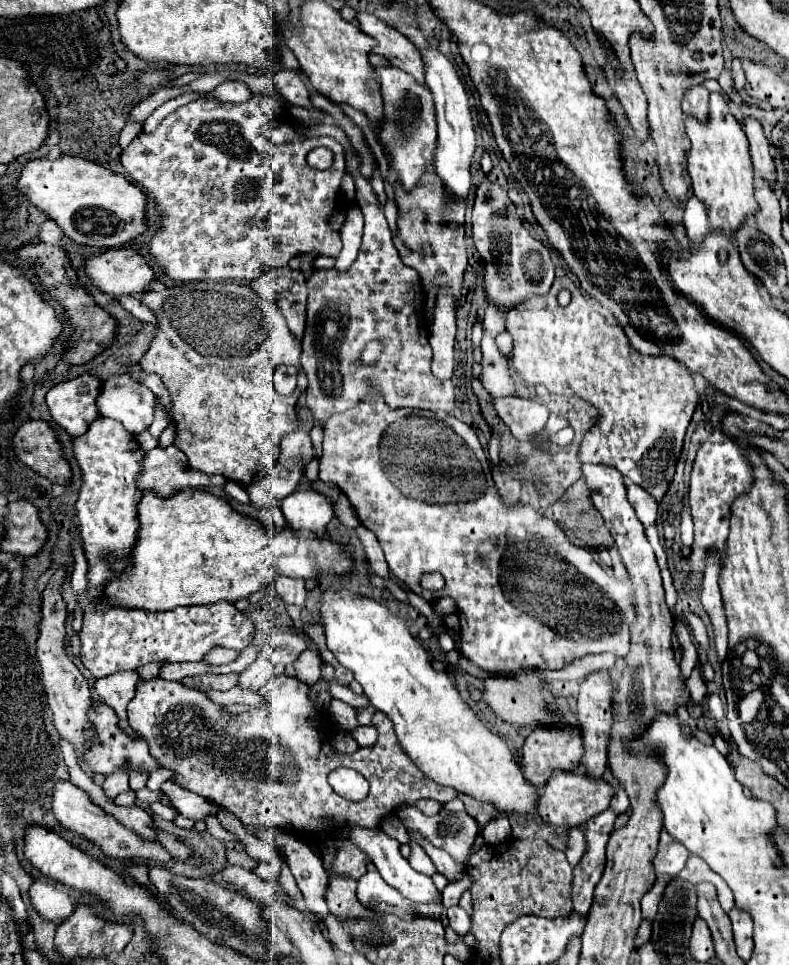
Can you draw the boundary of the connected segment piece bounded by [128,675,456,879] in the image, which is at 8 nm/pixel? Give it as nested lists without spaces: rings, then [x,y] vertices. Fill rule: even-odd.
[[[278,675],[266,683],[264,691],[266,693],[262,705],[250,707],[246,713],[232,715],[224,711],[224,705],[214,703],[204,693],[188,689],[182,683],[164,681],[160,677],[152,681],[140,679],[136,697],[128,703],[128,721],[130,727],[144,741],[148,741],[150,755],[158,761],[158,765],[176,773],[172,777],[176,785],[228,809],[244,823],[248,833],[256,835],[256,831],[260,829],[288,831],[302,837],[318,851],[320,847],[332,845],[334,859],[326,869],[328,877],[336,875],[346,879],[360,879],[366,873],[366,865],[370,863],[370,857],[345,838],[344,832],[348,825],[378,829],[382,819],[396,815],[396,809],[400,809],[402,805],[414,805],[418,799],[434,799],[440,805],[446,805],[456,797],[454,789],[436,785],[410,761],[410,757],[398,747],[392,721],[382,711],[376,711],[372,717],[372,725],[378,731],[378,741],[370,747],[360,747],[354,755],[342,755],[332,747],[324,747],[320,751],[320,745],[330,745],[326,731],[334,729],[334,723],[330,721],[326,711],[320,711],[314,707],[314,703],[310,703],[310,687],[306,683],[298,681],[296,677]],[[378,745],[386,745],[386,753]],[[338,767],[350,767],[362,773],[370,784],[370,795],[359,802],[352,802],[334,793],[334,789],[328,785],[328,773]],[[320,819],[330,819],[330,829],[326,829]]]

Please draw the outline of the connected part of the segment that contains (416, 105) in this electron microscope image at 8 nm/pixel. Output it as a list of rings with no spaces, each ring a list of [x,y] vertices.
[[[380,67],[376,69],[382,81],[382,97],[384,97],[384,119],[380,137],[390,153],[390,169],[388,181],[402,189],[412,189],[418,177],[424,173],[426,165],[432,161],[432,151],[436,147],[436,113],[432,93],[426,85],[418,85],[414,77],[400,71],[398,67]]]

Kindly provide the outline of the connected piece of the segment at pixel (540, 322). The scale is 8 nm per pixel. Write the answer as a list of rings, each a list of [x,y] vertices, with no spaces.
[[[548,293],[510,309],[506,331],[514,339],[512,363],[528,385],[544,383],[550,393],[580,397],[602,413],[582,443],[578,455],[582,465],[612,465],[660,503],[674,477],[684,433],[698,405],[694,379],[668,355],[650,357],[632,349],[618,323],[610,325],[584,297],[580,301],[584,305],[560,309],[556,293]]]

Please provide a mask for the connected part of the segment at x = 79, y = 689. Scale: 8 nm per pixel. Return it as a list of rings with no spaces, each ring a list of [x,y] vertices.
[[[60,567],[58,571],[54,571],[52,579],[48,581],[46,589],[42,591],[42,623],[40,623],[40,637],[36,643],[36,655],[38,655],[40,667],[42,667],[42,683],[44,683],[44,691],[48,697],[48,705],[54,713],[56,729],[62,733],[62,737],[68,743],[72,743],[76,747],[78,763],[84,765],[84,753],[90,745],[98,743],[98,735],[86,733],[86,729],[92,727],[92,723],[88,721],[88,713],[92,707],[88,681],[84,679],[84,675],[76,669],[76,665],[72,663],[72,659],[64,651],[64,637],[66,637],[64,621],[68,617],[66,603],[64,603],[62,593],[60,593],[64,579],[66,579],[66,567]]]

